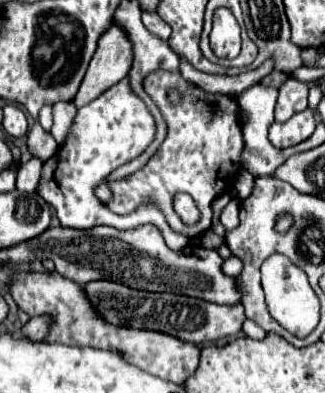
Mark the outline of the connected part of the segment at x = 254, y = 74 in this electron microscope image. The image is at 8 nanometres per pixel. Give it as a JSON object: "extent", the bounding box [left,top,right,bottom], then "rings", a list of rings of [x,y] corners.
{"extent":[180,57,274,95],"rings":[[[180,57],[180,73],[188,79],[194,81],[198,85],[202,85],[206,91],[210,93],[226,93],[226,95],[240,95],[244,89],[254,87],[256,83],[260,83],[268,73],[274,71],[274,61],[266,59],[258,69],[252,69],[248,73],[236,75],[236,77],[228,77],[228,75],[210,75],[204,71],[196,71],[196,69],[188,69],[188,61]]]}

